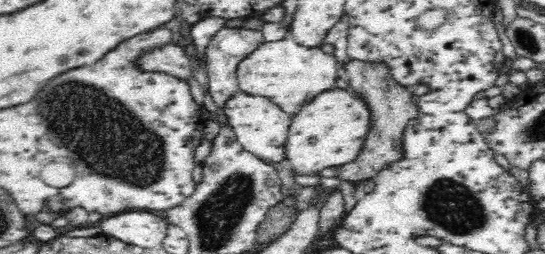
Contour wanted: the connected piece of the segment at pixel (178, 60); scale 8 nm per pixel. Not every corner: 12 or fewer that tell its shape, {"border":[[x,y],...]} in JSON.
{"border":[[179,44],[142,56],[146,71],[168,74],[187,84],[195,63]]}

